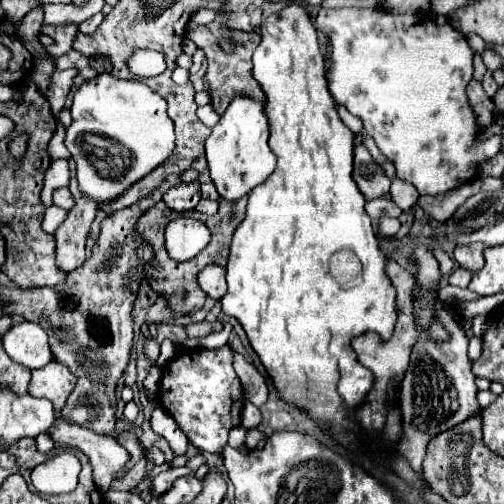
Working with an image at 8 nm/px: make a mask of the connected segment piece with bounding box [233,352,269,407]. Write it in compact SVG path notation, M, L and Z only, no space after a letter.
M234 352L233 367L241 385L248 388L250 402L256 407L265 404L269 393L266 378L238 352Z

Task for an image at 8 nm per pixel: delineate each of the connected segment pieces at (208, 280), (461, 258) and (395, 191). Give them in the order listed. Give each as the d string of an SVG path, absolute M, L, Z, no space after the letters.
M218 265L204 267L198 273L198 285L206 291L208 297L212 297L212 299L222 297L226 291L226 269L218 267Z
M482 243L456 247L454 249L454 259L456 259L456 263L460 263L462 269L468 269L470 273L478 273L482 269L482 263L484 263L482 251L484 251Z
M394 179L392 181L392 189L390 189L390 195L392 195L392 201L402 209L402 211L408 211L414 207L416 199L418 199L418 191L414 191L414 187L406 181L400 181L400 179Z

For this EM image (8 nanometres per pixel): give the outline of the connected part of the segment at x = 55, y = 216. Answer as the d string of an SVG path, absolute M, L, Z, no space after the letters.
M50 205L50 207L46 209L42 227L44 227L48 233L54 233L54 229L56 229L64 219L66 219L66 211L62 211L62 209L56 207L56 205Z

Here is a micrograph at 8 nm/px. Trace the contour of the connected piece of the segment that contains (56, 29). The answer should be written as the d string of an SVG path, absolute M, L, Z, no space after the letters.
M62 23L62 25L44 25L42 33L54 37L54 45L50 47L52 59L58 59L60 55L68 53L72 49L72 43L78 35L78 27L74 23Z

